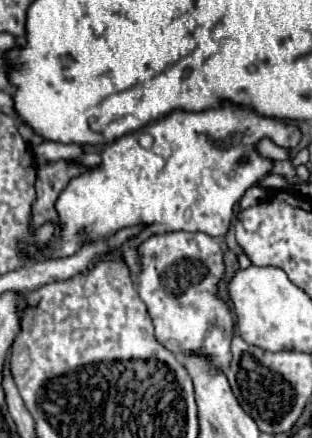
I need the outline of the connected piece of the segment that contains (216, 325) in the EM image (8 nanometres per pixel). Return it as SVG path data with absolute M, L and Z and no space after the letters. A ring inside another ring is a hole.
M174 231L151 236L139 246L141 272L137 276L137 290L145 302L155 326L155 338L177 356L205 356L213 370L225 372L231 366L231 340L235 320L227 302L219 296L219 284L225 274L225 256L215 238L203 232Z

